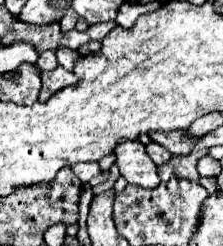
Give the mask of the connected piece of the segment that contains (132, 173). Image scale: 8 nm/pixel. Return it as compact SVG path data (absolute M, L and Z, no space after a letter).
M120 140L116 150L116 166L120 168L120 174L136 186L142 188L154 188L160 184L158 168L146 154L146 146L138 140Z

